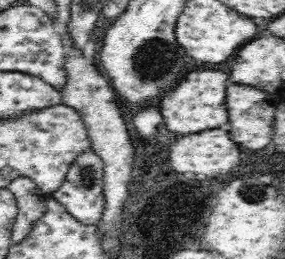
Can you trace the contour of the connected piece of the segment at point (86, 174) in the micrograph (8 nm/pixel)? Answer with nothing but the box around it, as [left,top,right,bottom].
[53,146,105,225]

